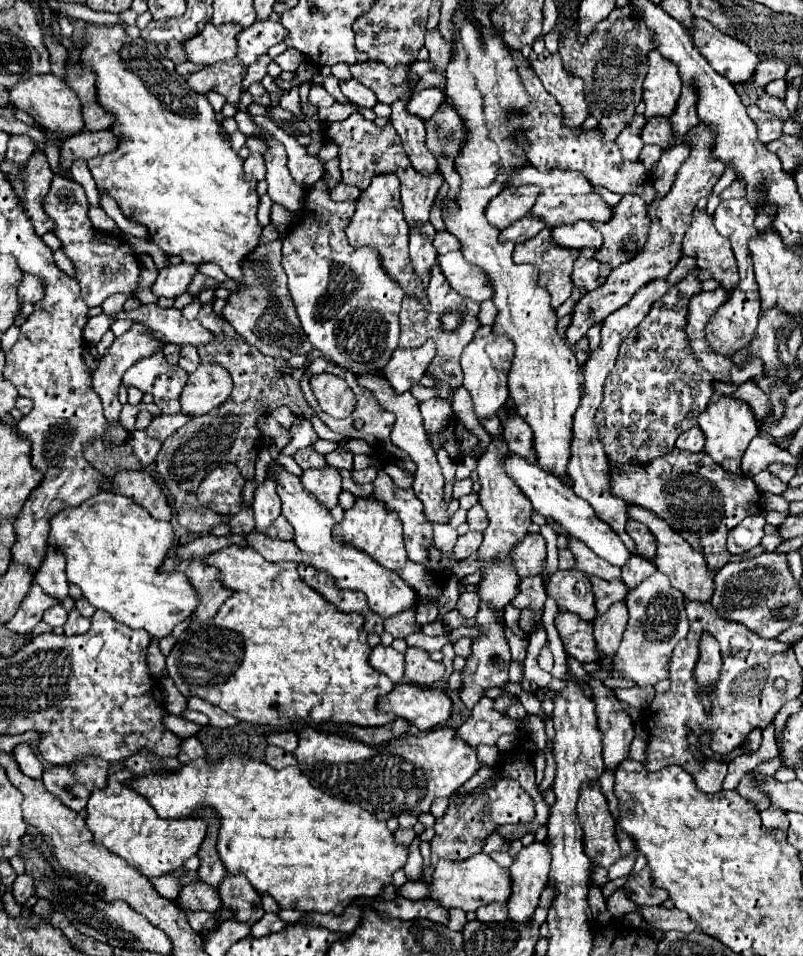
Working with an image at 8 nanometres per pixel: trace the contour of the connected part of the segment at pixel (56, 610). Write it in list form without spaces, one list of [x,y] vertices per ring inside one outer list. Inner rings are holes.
[[[61,605],[51,607],[51,609],[47,609],[47,611],[45,611],[43,621],[45,621],[45,623],[49,623],[49,625],[53,625],[53,627],[63,627],[63,625],[65,625],[65,621],[67,621],[67,611],[65,611]]]

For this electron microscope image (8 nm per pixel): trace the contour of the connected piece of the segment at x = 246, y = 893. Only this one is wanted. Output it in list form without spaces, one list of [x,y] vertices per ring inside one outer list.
[[[225,875],[219,883],[219,893],[223,899],[223,907],[235,911],[237,921],[245,921],[249,925],[257,923],[263,917],[261,897],[253,891],[253,885],[245,879],[245,875]]]

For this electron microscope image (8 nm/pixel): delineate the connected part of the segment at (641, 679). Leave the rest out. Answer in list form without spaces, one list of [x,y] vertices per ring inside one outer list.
[[[657,571],[655,575],[651,575],[629,591],[625,605],[629,609],[629,621],[617,655],[613,657],[615,669],[619,669],[625,679],[635,681],[637,687],[653,687],[655,683],[669,677],[673,647],[689,633],[689,621],[685,615],[685,595],[671,587],[669,579],[665,579],[665,575]]]

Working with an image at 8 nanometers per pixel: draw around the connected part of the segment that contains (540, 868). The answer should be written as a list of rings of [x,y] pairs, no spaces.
[[[535,841],[529,847],[523,847],[519,855],[513,859],[513,865],[509,869],[513,877],[513,895],[509,899],[509,919],[517,923],[529,923],[529,917],[533,915],[539,903],[539,895],[549,879],[549,851],[545,851],[545,843]]]

